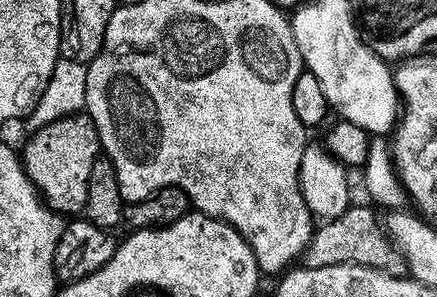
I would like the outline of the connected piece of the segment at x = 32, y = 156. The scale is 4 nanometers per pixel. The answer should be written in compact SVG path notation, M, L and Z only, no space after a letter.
M77 113L67 115L58 121L54 121L45 127L35 128L31 132L32 136L28 139L24 151L22 147L22 162L24 171L30 177L36 190L40 192L40 198L52 208L53 211L59 211L65 217L76 217L84 211L87 201L87 190L89 188L90 169L93 168L96 159L102 155L98 129L94 121L86 113Z

